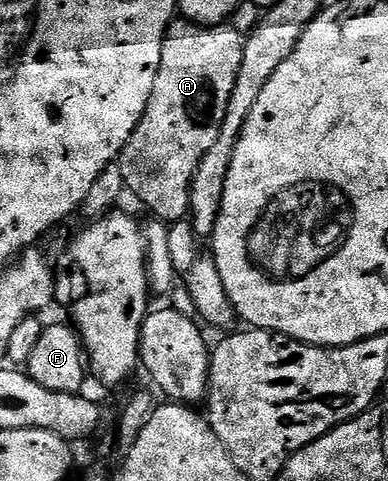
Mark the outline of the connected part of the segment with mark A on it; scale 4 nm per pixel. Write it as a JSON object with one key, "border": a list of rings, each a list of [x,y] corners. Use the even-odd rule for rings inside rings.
{"border":[[[176,19],[168,27],[162,49],[162,63],[158,67],[150,103],[144,118],[118,158],[118,168],[122,171],[127,192],[132,192],[161,222],[175,223],[189,216],[194,171],[198,171],[198,163],[202,163],[206,151],[214,147],[214,139],[218,139],[234,83],[238,83],[238,67],[242,67],[244,43],[245,38],[228,23],[209,27]]]}

